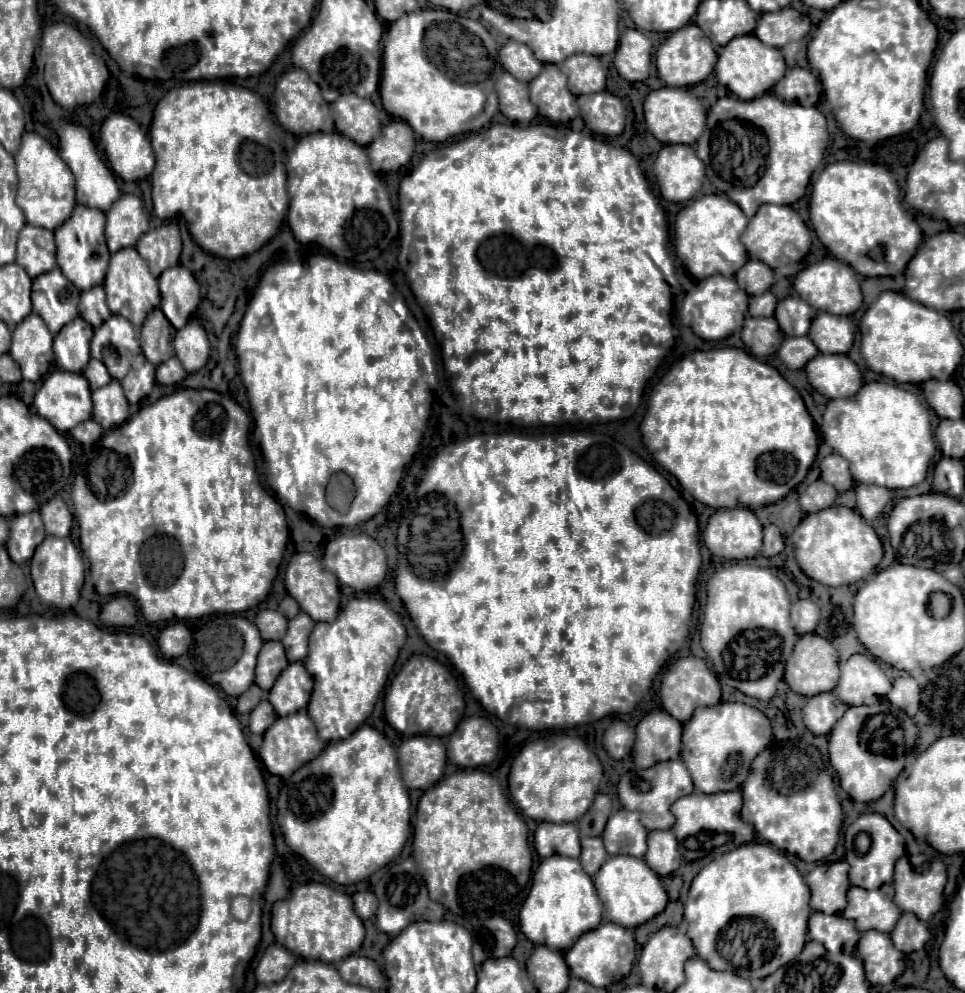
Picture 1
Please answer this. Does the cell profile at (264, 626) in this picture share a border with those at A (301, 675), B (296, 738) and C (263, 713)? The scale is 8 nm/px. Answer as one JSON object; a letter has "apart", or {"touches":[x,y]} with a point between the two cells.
{"A":"apart","B":"apart","C":"apart"}

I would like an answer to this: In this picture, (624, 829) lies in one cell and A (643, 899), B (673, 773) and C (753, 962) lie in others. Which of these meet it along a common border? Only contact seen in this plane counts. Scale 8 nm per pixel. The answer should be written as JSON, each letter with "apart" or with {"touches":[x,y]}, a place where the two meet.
{"A":{"touches":[626,855]},"B":{"touches":[638,813]},"C":"apart"}

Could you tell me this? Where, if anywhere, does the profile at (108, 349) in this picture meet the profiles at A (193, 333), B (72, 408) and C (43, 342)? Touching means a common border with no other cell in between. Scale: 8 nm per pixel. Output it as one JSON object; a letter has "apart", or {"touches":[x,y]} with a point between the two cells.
{"A":"apart","B":"apart","C":"apart"}

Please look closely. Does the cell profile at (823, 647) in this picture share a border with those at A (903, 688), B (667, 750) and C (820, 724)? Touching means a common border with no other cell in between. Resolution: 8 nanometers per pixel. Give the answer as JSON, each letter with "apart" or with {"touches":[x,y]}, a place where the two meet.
{"A":"apart","B":"apart","C":{"touches":[819,693]}}

